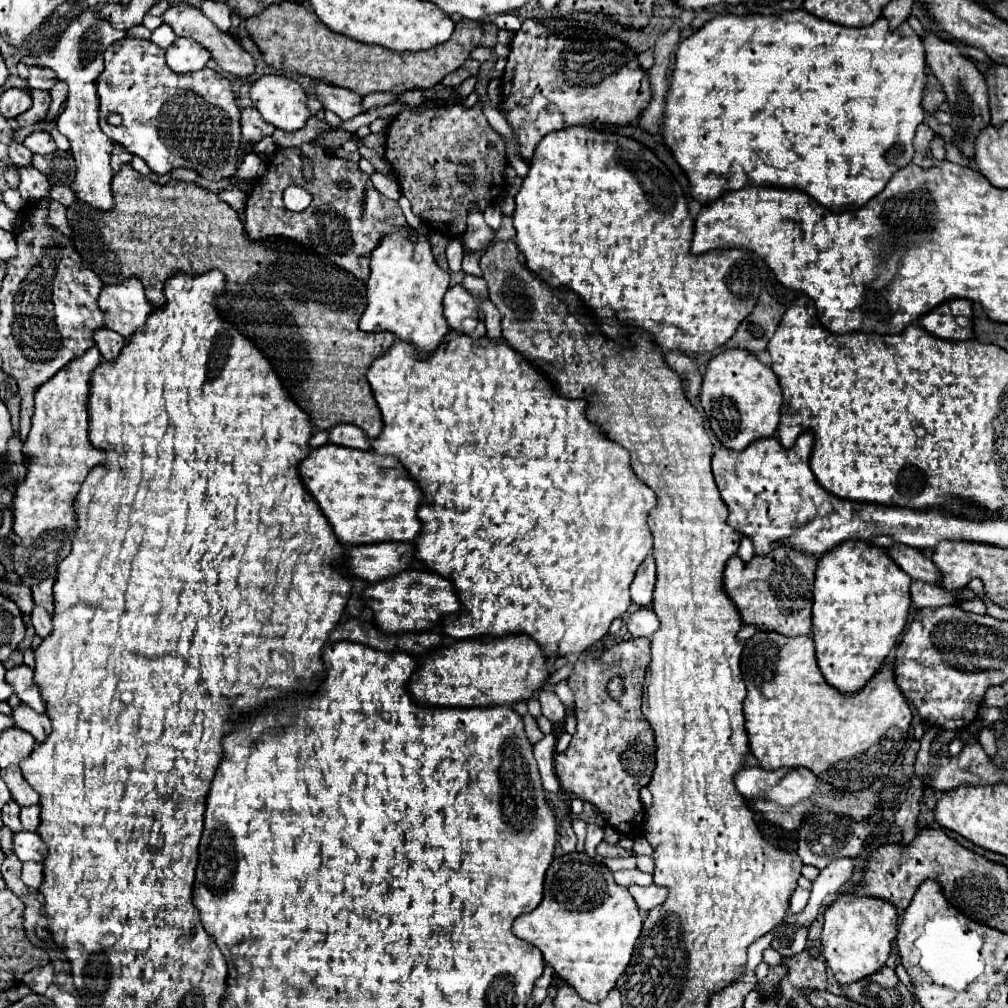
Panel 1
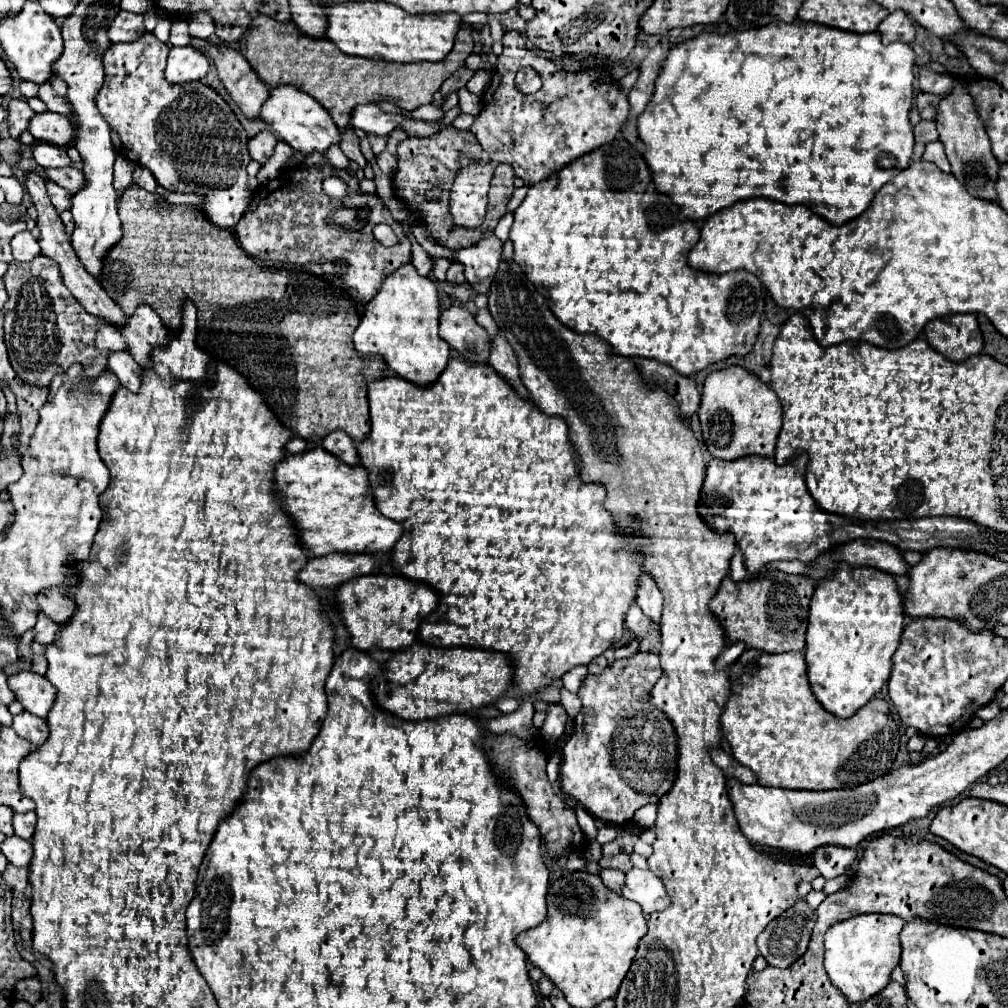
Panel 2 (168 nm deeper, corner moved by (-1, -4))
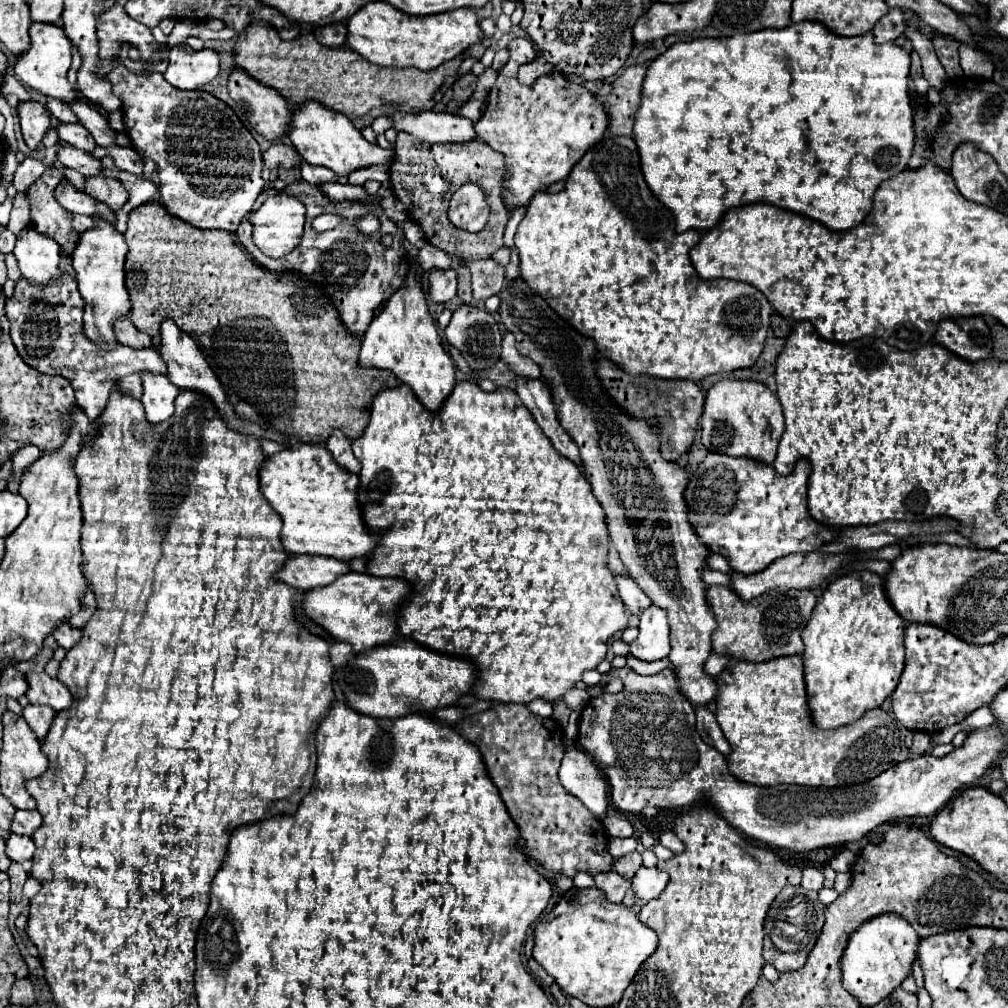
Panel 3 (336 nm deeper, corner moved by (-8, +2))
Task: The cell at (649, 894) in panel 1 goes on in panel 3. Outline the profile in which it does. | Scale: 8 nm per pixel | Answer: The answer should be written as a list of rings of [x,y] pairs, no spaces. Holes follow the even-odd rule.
[[[642,866],[636,876],[632,878],[632,886],[634,886],[634,892],[638,896],[638,900],[642,904],[654,900],[660,896],[660,892],[666,888],[668,884],[668,874],[658,870],[658,868],[646,868]]]

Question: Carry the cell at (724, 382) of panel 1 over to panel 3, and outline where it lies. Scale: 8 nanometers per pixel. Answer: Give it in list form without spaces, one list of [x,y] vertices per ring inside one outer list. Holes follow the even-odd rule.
[[[722,380],[716,382],[706,396],[704,414],[700,420],[702,444],[716,454],[746,456],[762,464],[772,464],[776,448],[784,432],[782,406],[774,392],[754,380]]]

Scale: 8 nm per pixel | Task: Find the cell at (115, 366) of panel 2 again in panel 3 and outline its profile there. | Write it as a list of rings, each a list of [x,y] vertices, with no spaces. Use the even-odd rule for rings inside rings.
[[[142,374],[144,380],[144,396],[142,404],[146,410],[146,420],[150,424],[158,424],[174,414],[174,400],[180,394],[178,386],[174,386],[166,376],[160,374]]]

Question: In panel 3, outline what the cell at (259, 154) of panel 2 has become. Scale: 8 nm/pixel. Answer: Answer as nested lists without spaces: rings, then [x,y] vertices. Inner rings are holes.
[[[272,144],[264,152],[264,166],[268,170],[274,170],[274,168],[296,168],[300,164],[302,164],[302,158],[298,158],[294,146]]]

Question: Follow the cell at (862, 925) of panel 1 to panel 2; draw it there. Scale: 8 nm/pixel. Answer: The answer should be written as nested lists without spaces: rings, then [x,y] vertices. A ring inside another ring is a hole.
[[[859,914],[849,920],[841,920],[839,924],[833,924],[825,934],[825,970],[829,974],[829,980],[845,994],[849,1002],[859,1002],[871,998],[875,992],[883,990],[883,984],[889,984],[891,970],[899,964],[901,956],[901,944],[899,944],[899,932],[903,928],[905,920],[893,914]]]

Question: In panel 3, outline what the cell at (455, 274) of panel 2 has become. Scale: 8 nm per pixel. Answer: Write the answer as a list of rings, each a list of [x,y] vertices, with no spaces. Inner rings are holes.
[[[432,268],[428,276],[428,298],[436,304],[444,304],[456,296],[456,272]]]

